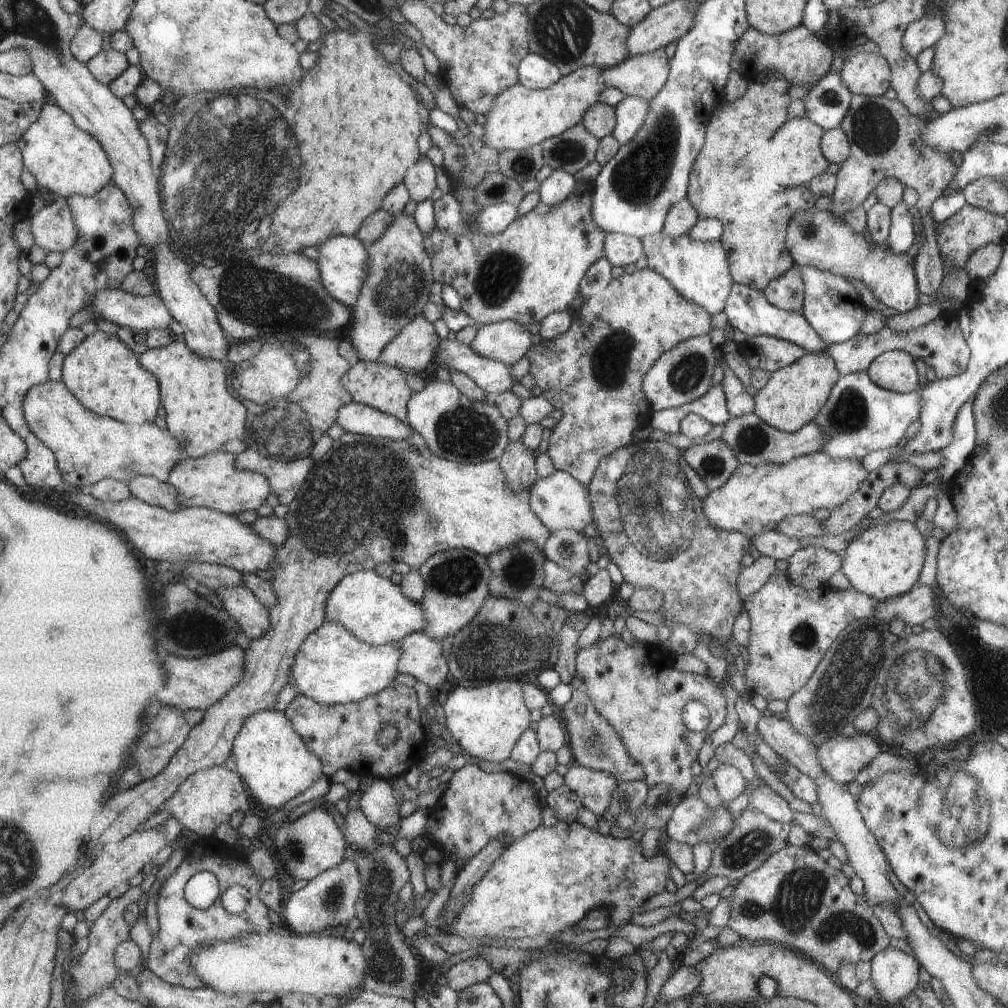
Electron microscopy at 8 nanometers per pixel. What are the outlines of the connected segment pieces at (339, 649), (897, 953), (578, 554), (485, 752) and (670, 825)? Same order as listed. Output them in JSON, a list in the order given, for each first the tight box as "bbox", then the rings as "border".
[{"bbox":[290,621,402,706],"border":[[[326,621],[309,636],[309,639],[302,644],[297,656],[294,656],[294,665],[290,668],[290,682],[294,684],[298,695],[309,697],[318,704],[334,706],[360,702],[360,700],[366,699],[366,696],[383,692],[395,683],[395,678],[400,672],[397,665],[400,663],[401,657],[402,650],[399,644],[394,642],[381,646],[364,644],[342,624]]]},{"bbox":[870,948,920,1005],"border":[[[884,948],[870,964],[870,980],[884,1004],[896,1005],[913,994],[918,984],[920,962],[910,954],[898,948]]]},{"bbox":[543,529,589,575],"border":[[[573,529],[552,530],[543,551],[549,561],[570,568],[578,575],[589,563],[588,540],[585,534]]]},{"bbox":[443,679,530,763],"border":[[[504,679],[462,686],[448,694],[443,708],[446,727],[457,744],[474,758],[500,763],[511,758],[518,740],[528,731],[530,712],[522,700],[522,683]]]},{"bbox":[663,795,734,846],"border":[[[699,795],[684,797],[670,820],[663,821],[669,839],[691,846],[700,842],[713,846],[714,840],[733,831],[734,824],[727,804],[713,809]]]}]

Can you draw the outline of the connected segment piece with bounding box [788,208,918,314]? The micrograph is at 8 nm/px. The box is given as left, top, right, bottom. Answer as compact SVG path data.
M816 210L799 211L789 224L789 250L798 265L812 266L842 276L861 280L886 308L902 314L918 306L916 276L906 253L894 254L887 244L868 244L863 234L854 232L844 220L832 212Z

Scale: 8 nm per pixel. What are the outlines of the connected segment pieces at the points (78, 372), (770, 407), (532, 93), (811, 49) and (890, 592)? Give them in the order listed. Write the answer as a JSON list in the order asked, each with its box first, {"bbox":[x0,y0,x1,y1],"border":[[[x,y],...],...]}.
[{"bbox":[64,331,161,424],"border":[[[98,331],[68,355],[64,382],[89,410],[101,416],[127,424],[155,422],[154,418],[159,414],[161,388],[158,388],[157,378],[140,364],[136,354],[122,342],[120,336]]]},{"bbox":[753,353,841,432],"border":[[[807,353],[793,364],[771,372],[770,380],[754,395],[757,404],[754,404],[753,414],[777,430],[797,432],[817,419],[841,376],[836,362],[827,353]]]},{"bbox":[482,66,605,153],"border":[[[586,66],[565,75],[557,84],[542,90],[525,88],[514,84],[502,92],[486,112],[482,142],[499,153],[506,150],[522,150],[540,145],[544,140],[562,135],[568,128],[581,123],[585,113],[601,99],[605,84],[601,81],[602,69]]]},{"bbox":[734,24,833,86],"border":[[[800,24],[792,31],[782,32],[778,36],[760,33],[751,26],[736,44],[734,70],[744,73],[754,67],[758,76],[771,72],[784,76],[790,84],[796,86],[803,86],[806,83],[812,85],[829,72],[833,58],[832,46],[821,40],[816,33],[810,32],[805,25]]]},{"bbox":[840,521,928,601],"border":[[[892,521],[877,524],[860,532],[841,553],[840,570],[857,592],[884,601],[909,592],[928,555],[928,542],[915,524]]]}]

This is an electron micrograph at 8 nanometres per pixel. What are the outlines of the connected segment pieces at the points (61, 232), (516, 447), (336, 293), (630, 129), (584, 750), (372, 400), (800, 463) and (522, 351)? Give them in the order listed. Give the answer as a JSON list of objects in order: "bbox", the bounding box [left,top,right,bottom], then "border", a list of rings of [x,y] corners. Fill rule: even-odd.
[{"bbox":[30,197,81,252],"border":[[[59,197],[56,202],[41,208],[30,219],[35,244],[46,252],[70,251],[81,236],[73,209],[66,198]]]},{"bbox":[498,440,537,492],"border":[[[519,440],[510,442],[498,459],[505,474],[506,486],[514,492],[528,490],[537,482],[537,464],[532,451]]]},{"bbox":[317,235,369,308],"border":[[[356,235],[332,236],[325,243],[317,247],[317,264],[320,266],[321,280],[329,290],[330,296],[346,307],[352,308],[357,304],[358,296],[368,278],[369,250],[364,242],[358,240]]]},{"bbox":[612,95,652,146],"border":[[[626,95],[616,104],[617,127],[614,128],[612,136],[618,140],[620,146],[628,144],[645,126],[652,106],[651,100],[633,95]]]},{"bbox":[557,690,645,783],"border":[[[574,690],[570,702],[557,711],[557,715],[564,722],[568,745],[573,751],[573,758],[577,764],[596,771],[608,772],[619,783],[645,779],[645,770],[632,757],[628,756],[620,734],[606,721],[605,717],[597,712],[596,706],[590,702],[590,698],[585,692]]]},{"bbox":[341,360,413,421],"border":[[[359,360],[345,376],[342,376],[341,384],[352,394],[354,403],[376,408],[388,416],[397,417],[400,421],[405,421],[409,416],[408,405],[413,398],[412,390],[406,384],[406,374],[400,368],[386,366],[379,360],[376,362]]]},{"bbox":[704,452,869,540],"border":[[[826,452],[803,455],[786,464],[760,464],[757,466],[741,464],[727,483],[709,491],[704,502],[704,514],[710,524],[728,532],[740,532],[750,540],[762,532],[776,531],[776,527],[789,515],[806,515],[821,509],[832,510],[842,507],[854,492],[868,479],[869,473],[858,458],[834,460]]]},{"bbox":[470,320,536,365],"border":[[[506,320],[480,326],[470,346],[482,358],[512,365],[525,357],[536,340],[526,326]]]}]

